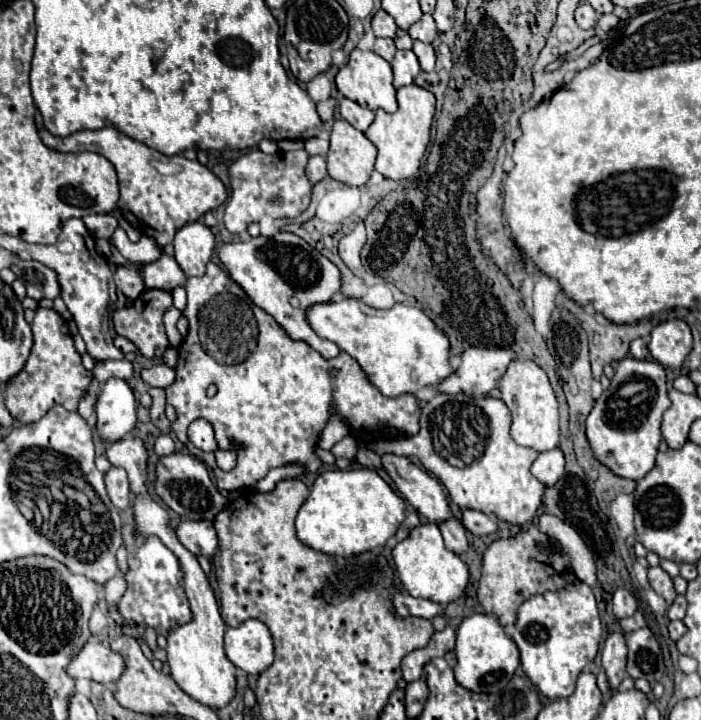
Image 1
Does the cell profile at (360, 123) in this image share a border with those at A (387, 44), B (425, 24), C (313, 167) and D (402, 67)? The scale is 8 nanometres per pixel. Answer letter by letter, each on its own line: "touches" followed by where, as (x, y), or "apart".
A: apart
B: apart
C: apart
D: apart

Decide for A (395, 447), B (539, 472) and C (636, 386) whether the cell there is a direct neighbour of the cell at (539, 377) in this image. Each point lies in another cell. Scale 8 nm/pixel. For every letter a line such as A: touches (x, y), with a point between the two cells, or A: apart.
A: touches (510, 429)
B: touches (548, 450)
C: apart

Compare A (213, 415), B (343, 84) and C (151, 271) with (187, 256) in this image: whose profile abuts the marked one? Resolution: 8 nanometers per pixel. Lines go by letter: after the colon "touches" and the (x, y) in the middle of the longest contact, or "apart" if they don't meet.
A: touches (202, 274)
B: apart
C: touches (180, 266)

